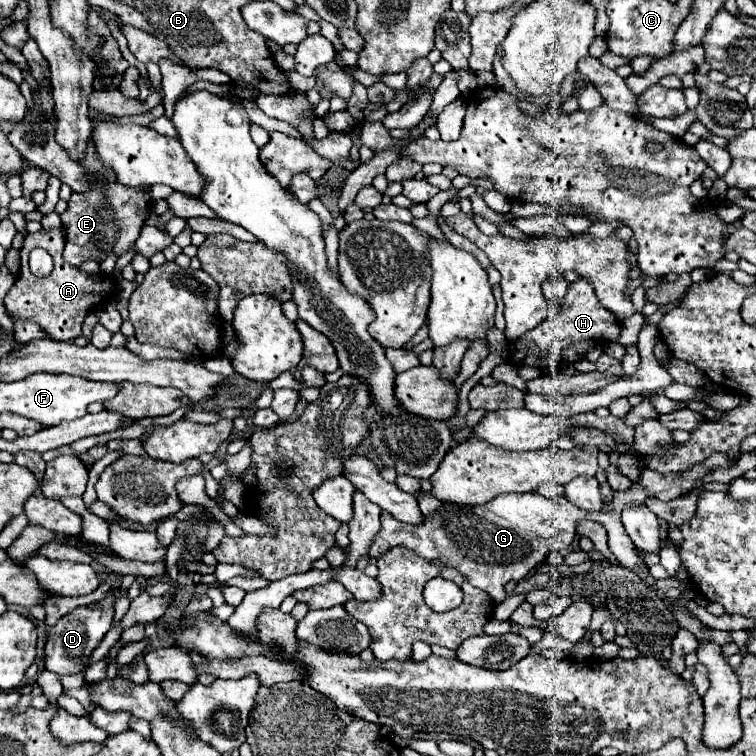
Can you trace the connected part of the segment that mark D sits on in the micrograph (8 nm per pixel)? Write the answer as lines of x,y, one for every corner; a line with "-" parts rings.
108,591
104,599
76,607
74,611
66,613
50,631
48,641
46,641
46,669
58,673
58,675
68,675
68,673
78,673
86,669
88,657
94,651
94,647
100,643
100,639
110,631
112,621
114,621
114,591

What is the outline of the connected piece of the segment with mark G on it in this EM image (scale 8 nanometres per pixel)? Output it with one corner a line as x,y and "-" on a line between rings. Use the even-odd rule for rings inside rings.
508,493
498,495
486,505
468,507
468,505
456,505
456,503
442,503
440,509
424,517
420,525
410,525
394,519
388,515
388,511
382,511
380,521
382,527
372,543
372,557
382,557
390,547
406,545
408,549
416,551
428,561
440,561
446,565
456,565
460,573
464,573
476,587
488,591
492,601
500,605
508,593
504,591
504,585
508,581
520,581
524,579
538,563
542,563
550,553
568,549
576,535
576,523
580,519
594,519
606,527
610,533
610,551
612,555
630,571
640,573
644,563
636,555
632,541
628,539
620,519
612,519
612,515
600,515
600,513
586,513
580,511
574,503
570,503
566,497
558,499
546,499
538,493
522,495
522,493

